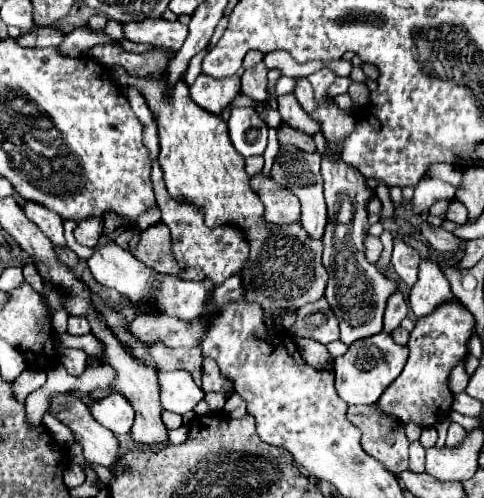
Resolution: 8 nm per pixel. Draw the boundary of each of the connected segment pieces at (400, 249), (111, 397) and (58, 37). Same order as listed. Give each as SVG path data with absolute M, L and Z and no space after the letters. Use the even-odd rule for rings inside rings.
M398 236L394 238L394 254L392 254L392 266L396 274L406 282L408 288L412 288L418 280L418 264L420 256L416 254L414 248L404 244Z
M108 394L106 398L94 402L92 416L114 434L128 434L134 422L132 404L128 398L120 398L120 394Z
M44 26L44 28L34 28L28 34L22 34L18 42L22 46L58 46L64 40L64 34L56 26Z

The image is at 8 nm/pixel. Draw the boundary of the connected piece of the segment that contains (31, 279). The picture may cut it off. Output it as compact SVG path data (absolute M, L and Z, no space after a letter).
M26 264L26 272L24 272L24 280L38 292L42 292L42 278L40 274L36 274L36 268L32 264Z

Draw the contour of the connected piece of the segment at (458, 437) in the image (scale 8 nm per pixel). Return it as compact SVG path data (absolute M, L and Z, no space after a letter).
M450 422L446 444L448 444L448 446L458 446L458 444L462 442L462 438L464 438L464 432L466 432L466 430L464 430L460 424L456 424L456 422Z

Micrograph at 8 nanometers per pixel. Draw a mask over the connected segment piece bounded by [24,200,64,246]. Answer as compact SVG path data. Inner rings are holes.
M24 202L24 214L28 216L28 220L32 220L42 234L46 234L54 244L64 246L64 226L62 226L62 216L58 216L56 212L48 210L46 206L40 206L36 202Z

